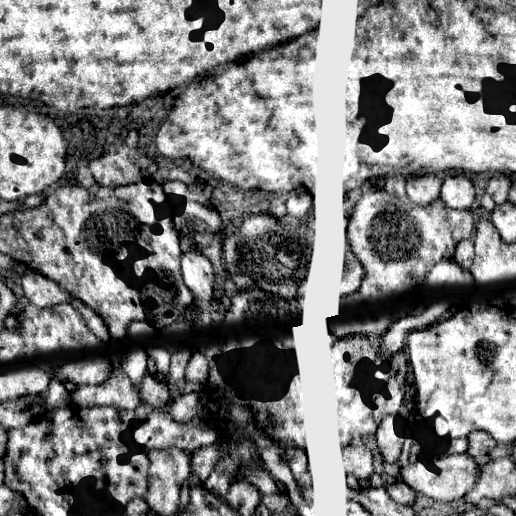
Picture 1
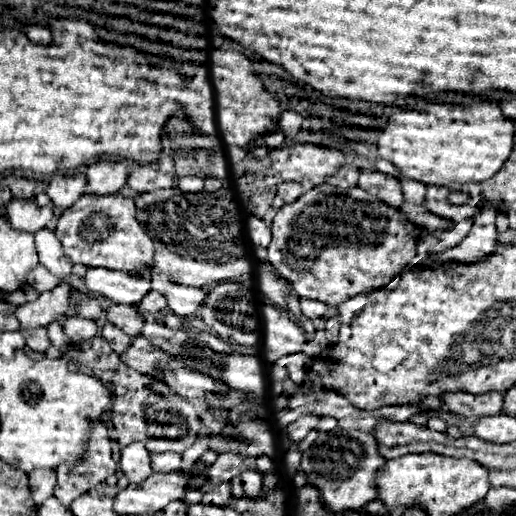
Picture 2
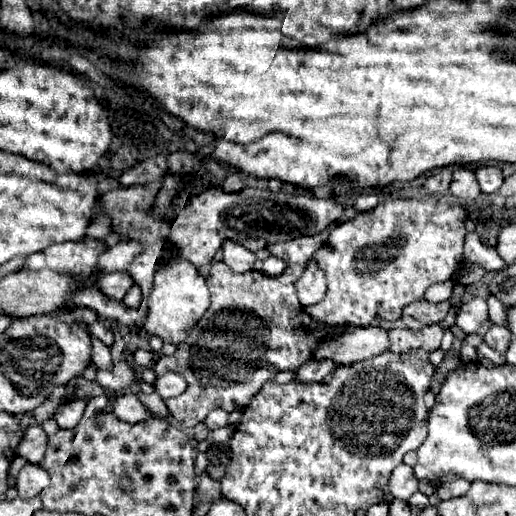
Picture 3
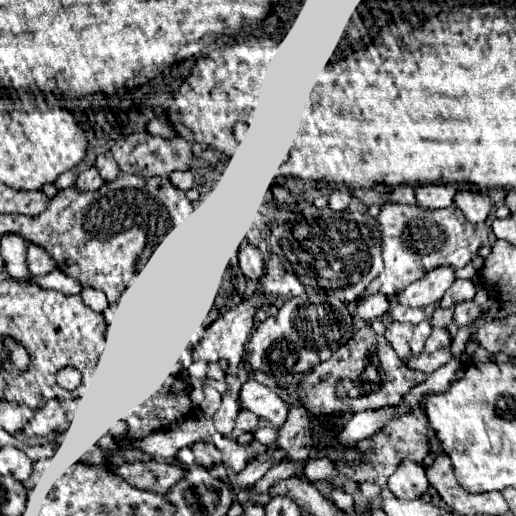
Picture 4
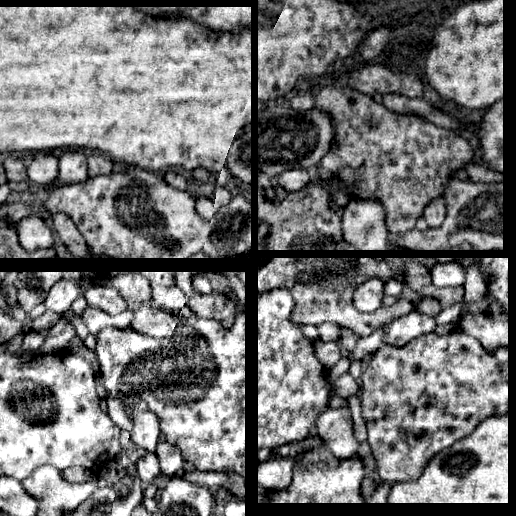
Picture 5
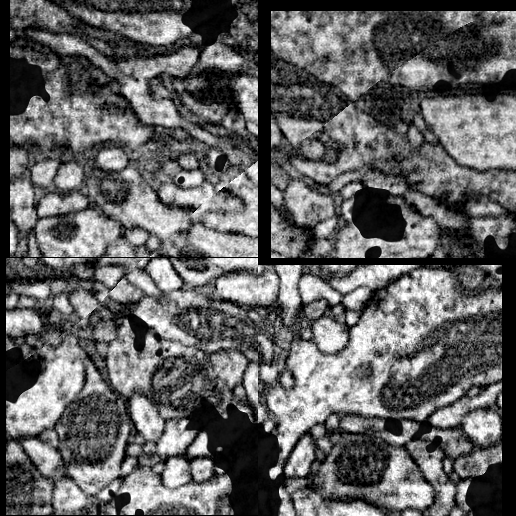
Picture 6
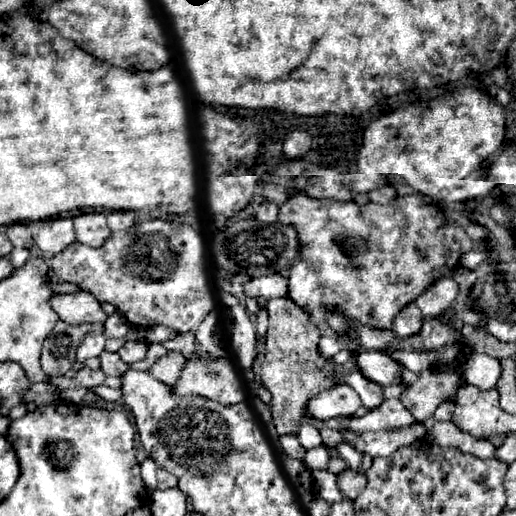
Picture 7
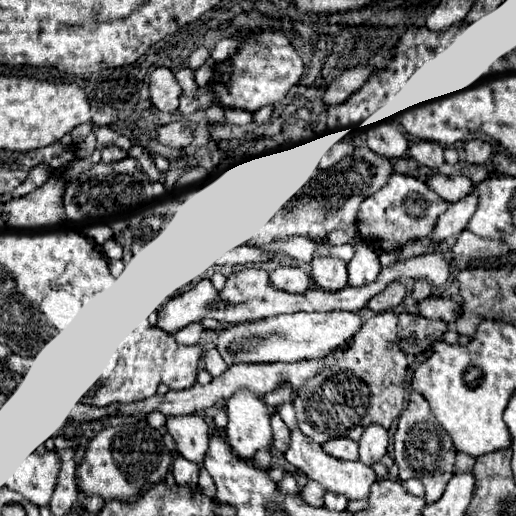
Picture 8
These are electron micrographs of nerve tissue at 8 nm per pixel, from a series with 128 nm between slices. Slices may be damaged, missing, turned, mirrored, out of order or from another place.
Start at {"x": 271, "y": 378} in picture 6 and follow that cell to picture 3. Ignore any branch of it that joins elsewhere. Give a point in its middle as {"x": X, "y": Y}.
{"x": 216, "y": 420}

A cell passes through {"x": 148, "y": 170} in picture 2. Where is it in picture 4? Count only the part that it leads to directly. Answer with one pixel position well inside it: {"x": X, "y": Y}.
{"x": 405, "y": 194}

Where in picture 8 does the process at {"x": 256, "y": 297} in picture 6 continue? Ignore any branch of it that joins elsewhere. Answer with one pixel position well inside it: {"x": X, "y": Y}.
{"x": 294, "y": 280}

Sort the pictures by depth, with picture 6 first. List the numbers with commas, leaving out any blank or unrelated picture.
6, 8, 2, 4, 1, 7, 5, 3

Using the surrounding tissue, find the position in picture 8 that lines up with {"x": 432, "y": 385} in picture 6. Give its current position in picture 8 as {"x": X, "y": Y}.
{"x": 28, "y": 328}

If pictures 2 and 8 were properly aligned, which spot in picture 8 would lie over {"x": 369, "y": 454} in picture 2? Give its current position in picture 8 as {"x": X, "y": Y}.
{"x": 112, "y": 450}

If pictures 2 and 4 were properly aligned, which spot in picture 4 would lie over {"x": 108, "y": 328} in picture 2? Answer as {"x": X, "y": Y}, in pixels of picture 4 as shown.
{"x": 427, "y": 335}

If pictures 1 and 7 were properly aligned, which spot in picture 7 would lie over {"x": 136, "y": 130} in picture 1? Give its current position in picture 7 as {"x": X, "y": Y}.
{"x": 265, "y": 149}

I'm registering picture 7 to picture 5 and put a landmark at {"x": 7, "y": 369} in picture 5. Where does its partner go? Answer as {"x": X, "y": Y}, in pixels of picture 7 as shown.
{"x": 38, "y": 430}

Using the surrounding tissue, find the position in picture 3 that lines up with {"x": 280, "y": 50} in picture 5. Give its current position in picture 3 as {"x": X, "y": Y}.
{"x": 254, "y": 126}

